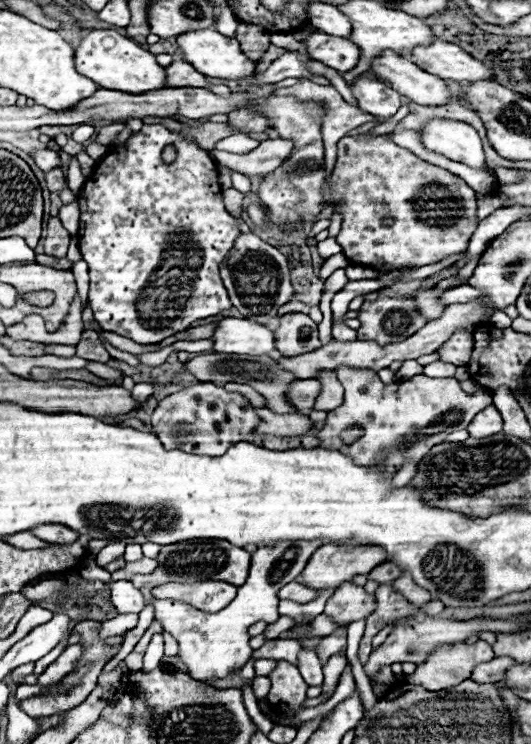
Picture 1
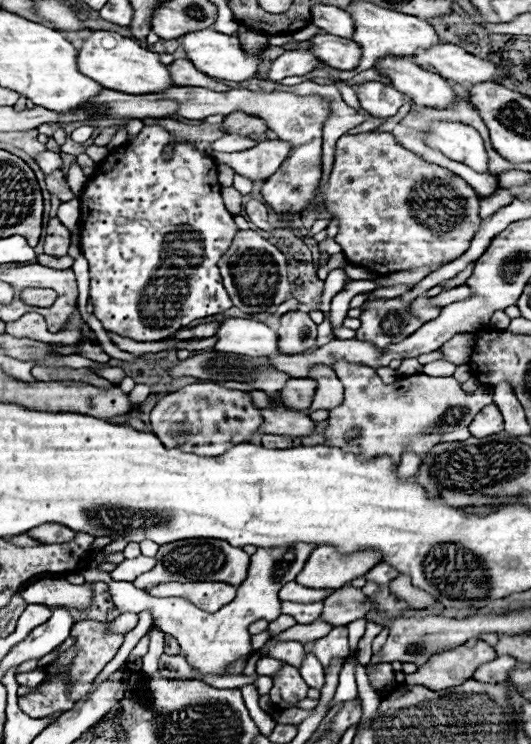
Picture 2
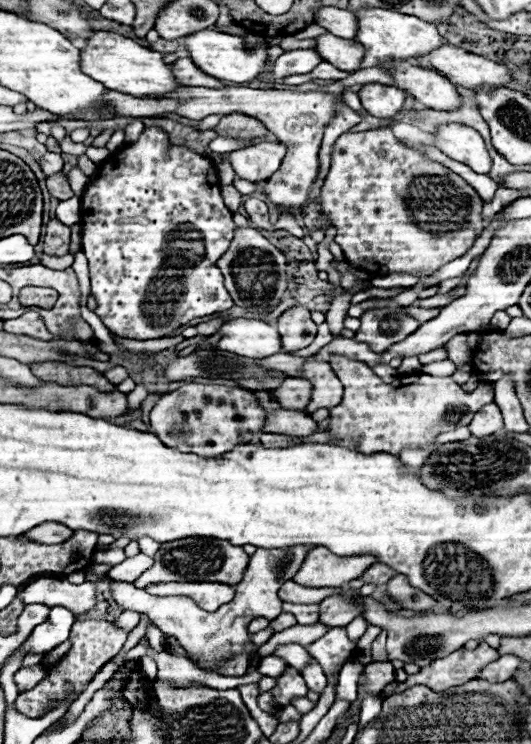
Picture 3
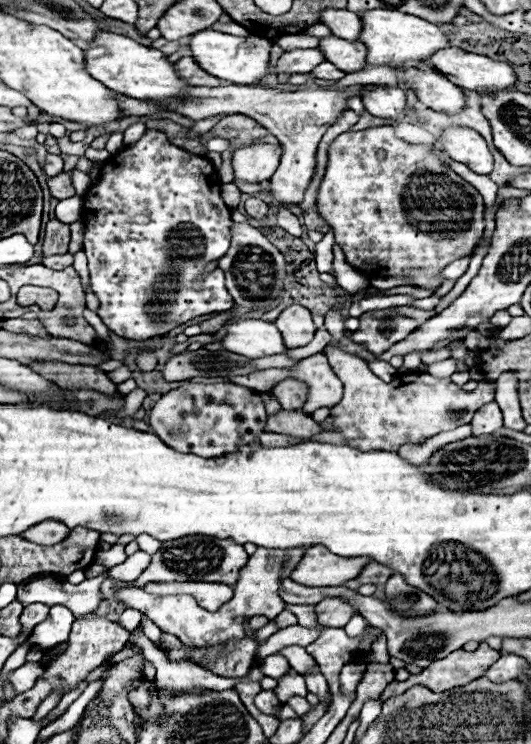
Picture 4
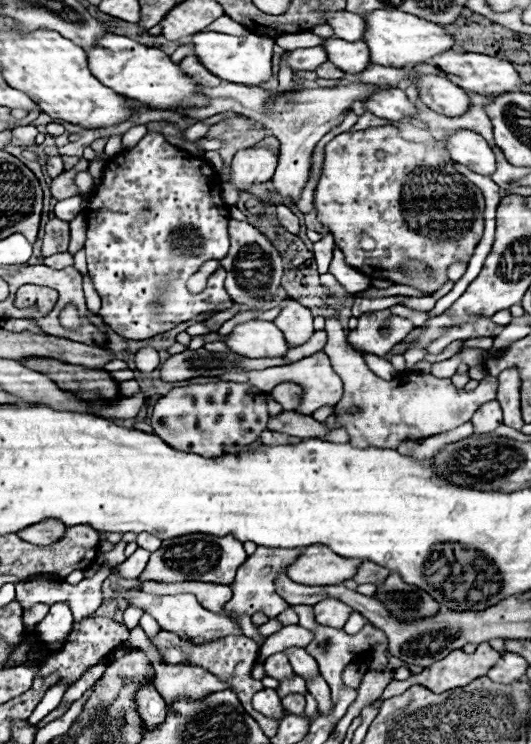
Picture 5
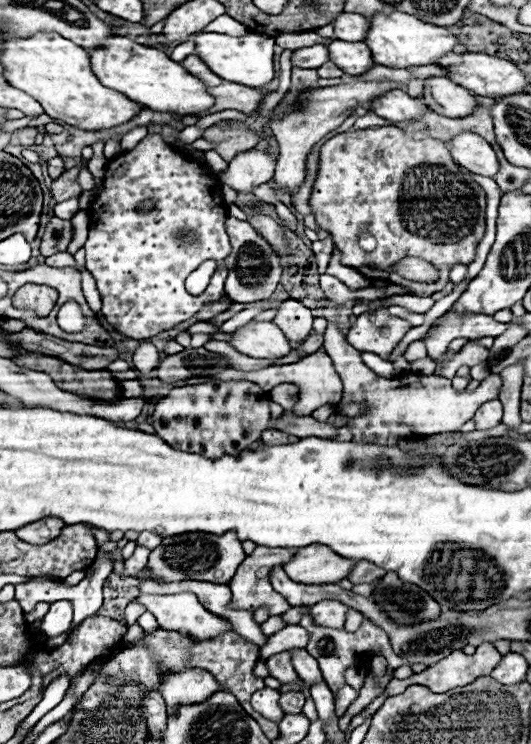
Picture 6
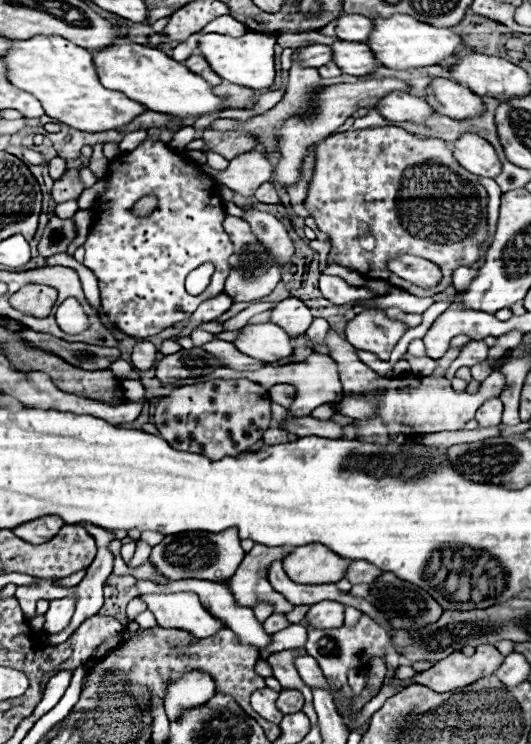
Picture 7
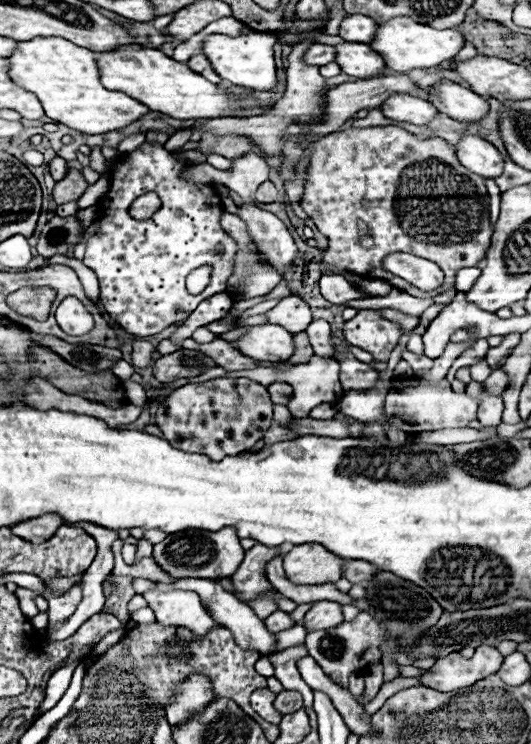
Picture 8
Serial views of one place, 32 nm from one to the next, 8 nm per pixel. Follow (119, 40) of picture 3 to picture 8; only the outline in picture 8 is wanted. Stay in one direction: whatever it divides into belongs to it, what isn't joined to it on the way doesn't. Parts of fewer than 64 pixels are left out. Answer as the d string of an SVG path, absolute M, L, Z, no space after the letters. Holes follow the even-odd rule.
M140 44L120 46L110 52L100 52L96 56L96 62L100 66L100 80L104 88L124 92L130 98L148 106L152 112L168 114L178 120L220 118L220 116L226 116L228 112L252 110L258 106L256 96L236 100L234 96L220 92L218 86L208 82L204 76L192 72L186 64L168 58L162 50L156 50L156 48L144 48Z

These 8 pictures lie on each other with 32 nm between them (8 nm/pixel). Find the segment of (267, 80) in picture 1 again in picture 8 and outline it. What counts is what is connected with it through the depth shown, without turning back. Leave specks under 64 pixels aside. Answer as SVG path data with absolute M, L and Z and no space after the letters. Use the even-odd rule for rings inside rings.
M312 44L302 56L302 60L310 66L324 66L328 62L334 62L334 58L336 58L334 46L326 46L326 44Z

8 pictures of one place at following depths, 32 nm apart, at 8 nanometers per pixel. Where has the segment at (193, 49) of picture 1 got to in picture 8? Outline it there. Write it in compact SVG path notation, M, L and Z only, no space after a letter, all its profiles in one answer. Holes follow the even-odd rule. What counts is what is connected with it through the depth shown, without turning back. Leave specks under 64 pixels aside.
M210 34L204 38L202 52L208 56L216 74L222 80L228 80L236 86L244 86L256 92L266 92L276 86L276 64L272 46L278 42L274 34L242 34L242 36L226 36L226 34Z

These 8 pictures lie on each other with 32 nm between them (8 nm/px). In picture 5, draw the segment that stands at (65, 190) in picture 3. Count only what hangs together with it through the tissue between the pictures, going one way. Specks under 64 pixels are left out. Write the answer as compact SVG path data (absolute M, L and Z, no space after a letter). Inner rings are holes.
M72 168L68 172L62 172L60 176L52 178L50 182L50 192L56 200L66 200L70 196L76 196L78 190L76 190L76 184L74 184L74 174L78 172L78 168Z

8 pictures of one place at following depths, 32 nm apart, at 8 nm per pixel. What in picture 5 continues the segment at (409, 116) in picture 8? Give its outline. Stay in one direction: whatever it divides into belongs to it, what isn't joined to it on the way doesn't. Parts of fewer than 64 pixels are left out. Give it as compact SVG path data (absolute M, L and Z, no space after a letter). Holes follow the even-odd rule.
M386 88L386 90L378 90L374 94L370 94L364 100L364 106L368 112L372 112L378 118L386 118L386 120L402 120L408 114L416 114L418 108L416 104L408 102L408 96L404 94L404 90L400 88Z

